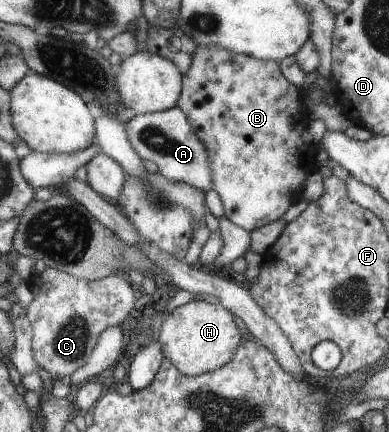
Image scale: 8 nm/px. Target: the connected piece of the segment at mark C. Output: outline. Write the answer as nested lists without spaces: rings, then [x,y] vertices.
[[[47,267],[42,273],[36,271],[28,283],[34,293],[26,313],[32,327],[32,355],[38,369],[59,378],[72,376],[82,367],[98,343],[100,333],[114,325],[122,326],[136,303],[130,283],[114,274],[100,280],[82,280]]]

